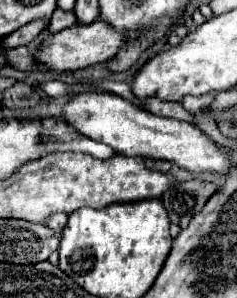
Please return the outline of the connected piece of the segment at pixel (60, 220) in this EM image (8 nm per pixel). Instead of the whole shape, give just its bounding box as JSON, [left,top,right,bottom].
[45,214,67,234]

